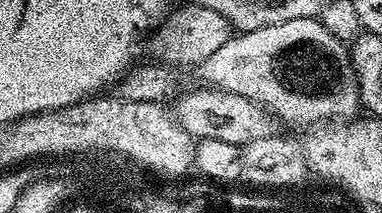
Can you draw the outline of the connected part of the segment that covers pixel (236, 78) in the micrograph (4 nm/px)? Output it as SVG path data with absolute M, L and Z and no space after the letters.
M295 17L263 29L234 34L197 66L195 75L206 87L237 93L252 103L260 103L278 120L294 123L297 126L294 128L313 129L330 121L352 121L362 110L350 52L342 40L323 26L320 18Z

